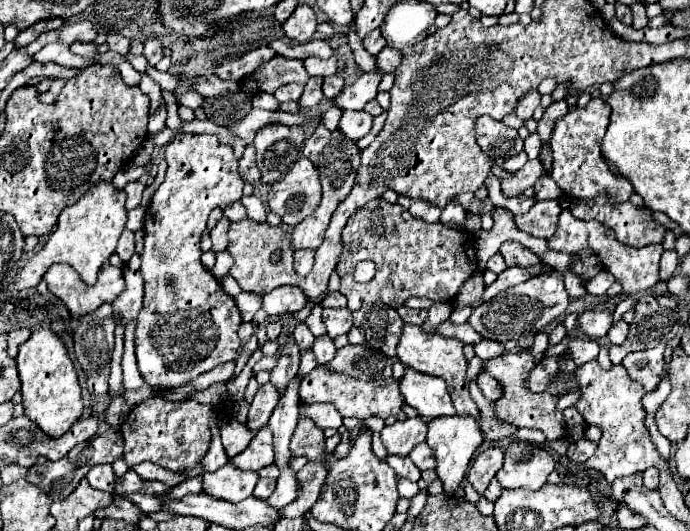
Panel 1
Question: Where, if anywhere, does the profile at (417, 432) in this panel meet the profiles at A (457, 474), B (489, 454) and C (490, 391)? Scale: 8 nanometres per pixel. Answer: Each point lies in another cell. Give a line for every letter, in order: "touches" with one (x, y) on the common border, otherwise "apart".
A: touches (427, 431)
B: apart
C: apart

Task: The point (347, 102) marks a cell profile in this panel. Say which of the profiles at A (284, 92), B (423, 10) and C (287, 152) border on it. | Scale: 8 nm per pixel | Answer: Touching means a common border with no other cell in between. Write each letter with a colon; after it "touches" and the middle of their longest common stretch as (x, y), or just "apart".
A: apart
B: apart
C: apart

